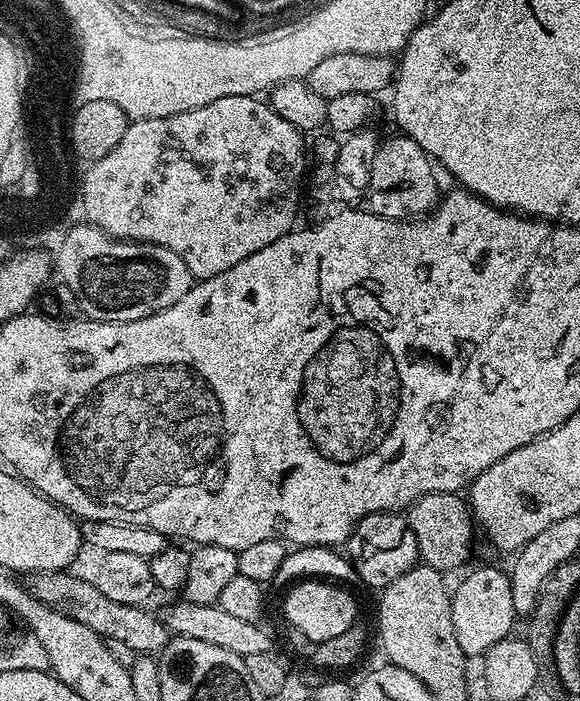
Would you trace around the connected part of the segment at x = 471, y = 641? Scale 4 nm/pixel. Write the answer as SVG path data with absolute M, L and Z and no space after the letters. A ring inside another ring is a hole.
M476 568L451 593L452 617L454 618L454 634L458 638L458 646L462 646L465 657L483 657L485 652L494 646L494 642L502 642L513 635L512 623L518 620L514 610L514 594L510 594L510 578L505 569Z

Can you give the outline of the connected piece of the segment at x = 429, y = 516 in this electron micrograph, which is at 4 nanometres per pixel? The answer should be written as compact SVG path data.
M435 492L434 494L426 494L422 498L418 498L407 509L406 519L410 530L414 530L414 538L418 542L418 550L420 551L420 560L428 564L431 568L437 568L439 572L451 573L451 568L460 568L468 560L468 555L472 552L472 528L474 532L474 521L463 495L454 492Z

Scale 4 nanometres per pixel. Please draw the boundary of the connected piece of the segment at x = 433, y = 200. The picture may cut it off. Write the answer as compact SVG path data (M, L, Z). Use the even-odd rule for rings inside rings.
M403 134L395 135L389 140L381 139L380 148L374 154L374 166L370 166L370 182L366 189L366 208L367 211L387 220L420 218L431 212L438 203L437 169L432 157L426 155L422 146L418 146L418 142Z

